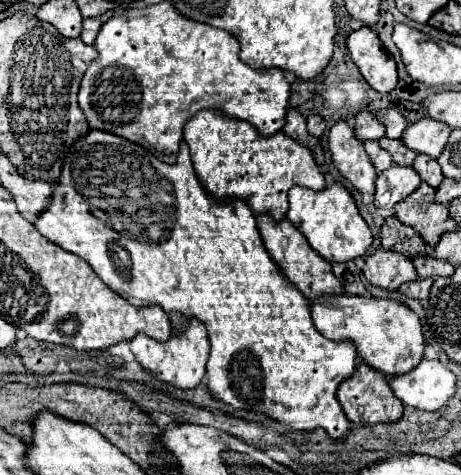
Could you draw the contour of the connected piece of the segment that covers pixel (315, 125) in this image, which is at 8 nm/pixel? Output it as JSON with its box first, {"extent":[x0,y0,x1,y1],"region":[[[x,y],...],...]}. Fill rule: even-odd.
{"extent":[308,116,326,138],"region":[[[308,116],[308,134],[310,136],[320,138],[324,134],[324,130],[326,130],[326,124],[324,124],[322,116]]]}

